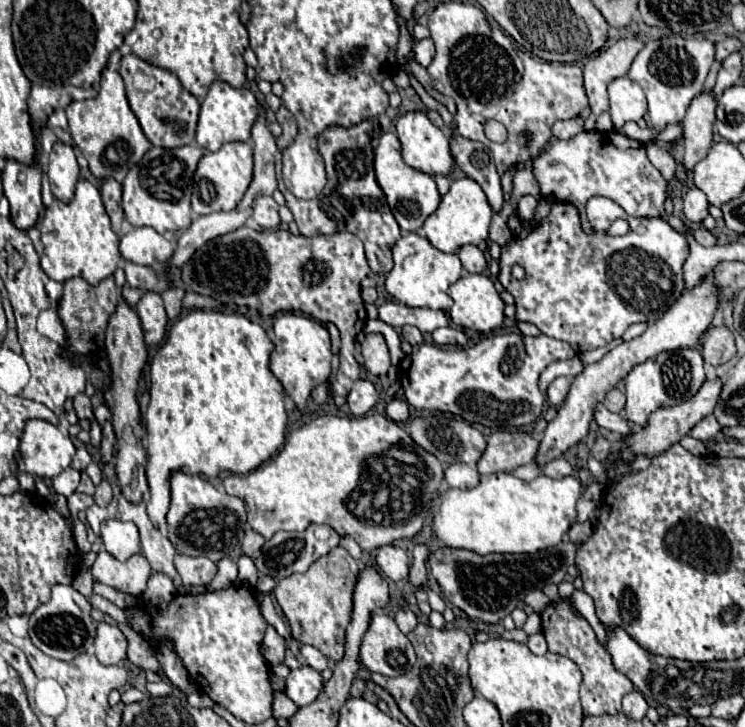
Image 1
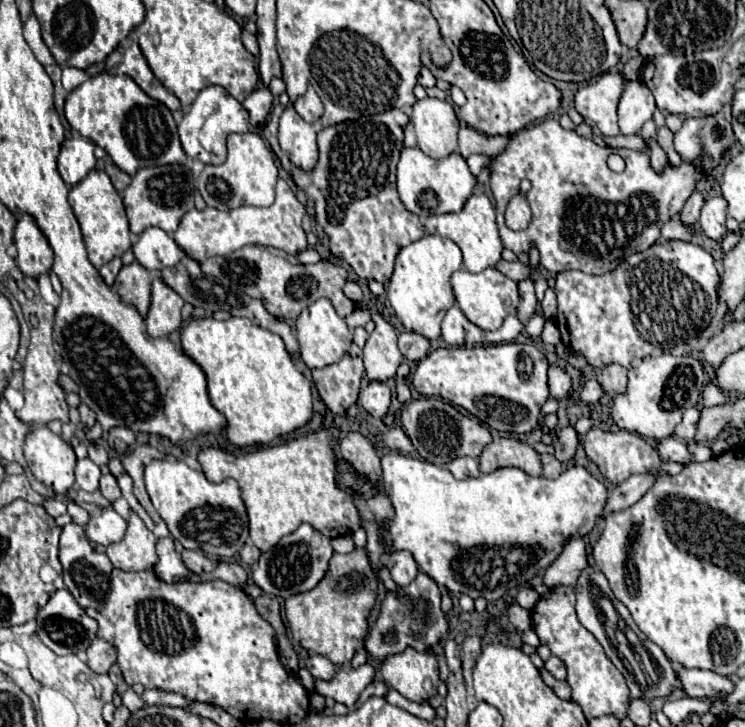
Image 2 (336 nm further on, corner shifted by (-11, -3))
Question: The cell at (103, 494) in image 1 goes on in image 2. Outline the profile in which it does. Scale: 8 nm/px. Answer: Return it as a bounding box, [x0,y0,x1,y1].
[100,474,122,502]

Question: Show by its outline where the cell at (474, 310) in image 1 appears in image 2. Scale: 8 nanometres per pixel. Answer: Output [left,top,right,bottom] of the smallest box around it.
[450,268,520,330]

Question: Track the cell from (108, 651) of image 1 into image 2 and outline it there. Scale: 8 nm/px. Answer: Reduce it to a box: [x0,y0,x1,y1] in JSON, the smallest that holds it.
[86,638,116,674]

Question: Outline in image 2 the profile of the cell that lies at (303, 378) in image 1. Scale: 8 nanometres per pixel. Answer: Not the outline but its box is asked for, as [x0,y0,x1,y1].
[296,298,352,370]

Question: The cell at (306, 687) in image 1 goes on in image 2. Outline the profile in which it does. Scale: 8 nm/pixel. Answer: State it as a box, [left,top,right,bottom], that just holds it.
[316,664,374,706]

